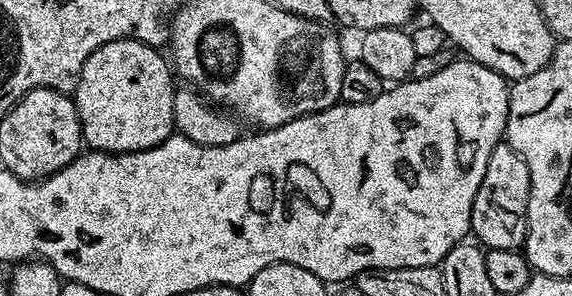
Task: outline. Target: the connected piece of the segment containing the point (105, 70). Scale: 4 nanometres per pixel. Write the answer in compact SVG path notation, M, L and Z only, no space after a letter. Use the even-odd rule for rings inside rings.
M137 39L110 41L82 65L74 102L83 142L94 151L145 151L173 134L172 93L174 71L157 48Z

